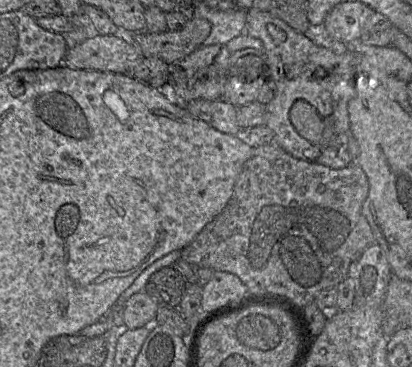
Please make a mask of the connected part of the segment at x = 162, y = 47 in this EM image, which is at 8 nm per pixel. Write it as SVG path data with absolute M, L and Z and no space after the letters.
M193 17L179 31L136 33L133 43L139 47L143 57L156 57L172 65L201 46L210 32L211 24L208 20Z

